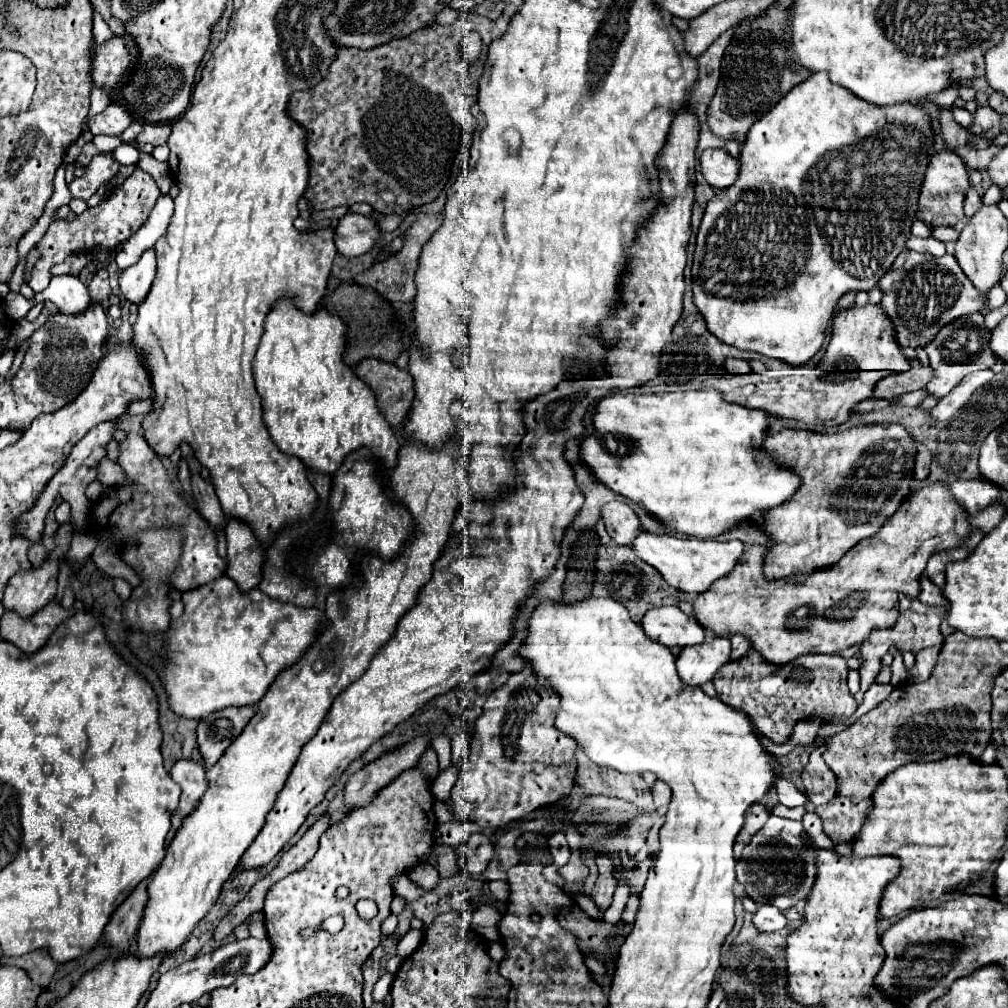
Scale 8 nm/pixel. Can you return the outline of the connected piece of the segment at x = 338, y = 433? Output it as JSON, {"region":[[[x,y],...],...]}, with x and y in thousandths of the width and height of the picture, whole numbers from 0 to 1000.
{"region":[[[287,297],[275,299],[267,316],[263,318],[263,330],[255,352],[251,356],[251,376],[255,390],[261,398],[261,418],[267,426],[273,441],[301,457],[301,461],[318,471],[330,471],[340,455],[358,443],[366,443],[370,453],[378,457],[380,467],[386,467],[394,461],[394,447],[398,443],[388,422],[374,410],[370,398],[370,388],[352,374],[346,362],[340,360],[342,348],[342,322],[334,318],[328,311],[322,311],[320,305],[311,313],[299,311]]]}

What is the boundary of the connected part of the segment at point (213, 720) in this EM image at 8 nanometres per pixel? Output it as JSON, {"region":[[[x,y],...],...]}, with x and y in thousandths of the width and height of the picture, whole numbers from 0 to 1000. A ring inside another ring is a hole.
{"region":[[[225,701],[219,705],[211,705],[205,711],[197,713],[195,719],[195,737],[201,749],[201,761],[211,761],[221,745],[237,731],[243,719],[249,715],[253,703],[251,701]]]}

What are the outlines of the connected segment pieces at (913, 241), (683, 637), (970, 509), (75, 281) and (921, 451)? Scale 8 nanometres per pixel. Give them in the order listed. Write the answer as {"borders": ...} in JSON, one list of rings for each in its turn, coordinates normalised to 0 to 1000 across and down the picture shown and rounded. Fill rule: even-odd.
{"borders":[[[[902,235],[902,237],[900,237],[900,247],[912,249],[912,251],[924,251],[926,255],[932,255],[932,253],[938,251],[938,241],[926,237],[926,235],[920,235],[920,237]]],[[[670,600],[646,602],[636,614],[636,622],[644,634],[660,642],[680,642],[699,636],[699,624],[691,620],[688,610],[678,608]]],[[[977,475],[947,477],[943,481],[943,491],[961,511],[969,511],[971,507],[975,507],[989,495],[991,489],[993,485],[989,485],[989,481],[981,481],[981,477]]],[[[55,273],[49,285],[37,293],[37,299],[43,297],[53,299],[59,309],[68,313],[82,311],[90,301],[88,287],[74,273]]],[[[910,441],[910,457],[908,457],[908,475],[918,475],[922,471],[922,461],[924,461],[924,453],[922,447],[918,445],[918,441]]]]}

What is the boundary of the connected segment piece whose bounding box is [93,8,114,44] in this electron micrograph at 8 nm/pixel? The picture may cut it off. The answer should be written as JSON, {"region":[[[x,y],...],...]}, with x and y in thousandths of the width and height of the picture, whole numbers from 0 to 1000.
{"region":[[[92,8],[92,36],[96,43],[101,43],[110,39],[113,34],[102,21],[100,15]]]}

